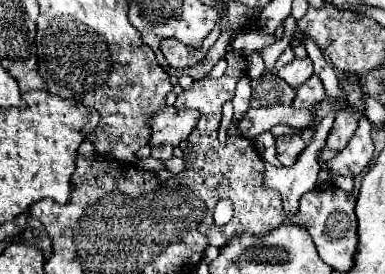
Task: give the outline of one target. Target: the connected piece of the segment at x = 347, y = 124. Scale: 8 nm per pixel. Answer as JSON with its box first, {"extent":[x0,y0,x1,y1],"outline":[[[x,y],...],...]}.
{"extent":[319,110,363,164],"outline":[[[359,110],[337,112],[335,124],[333,124],[329,136],[327,136],[327,144],[319,152],[319,164],[327,164],[339,150],[343,150],[347,146],[347,142],[351,140],[351,136],[357,128],[357,116],[359,114],[363,114],[363,112],[359,112]]]}

